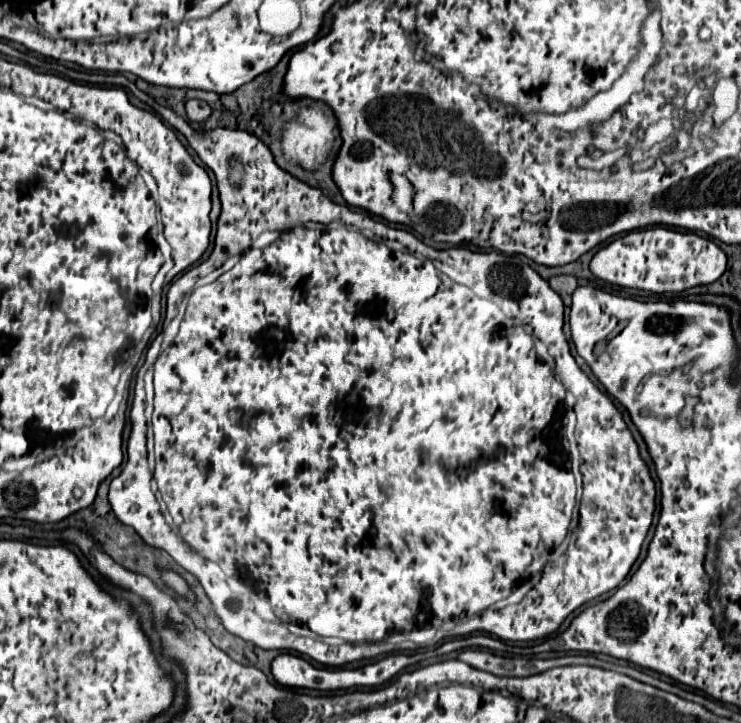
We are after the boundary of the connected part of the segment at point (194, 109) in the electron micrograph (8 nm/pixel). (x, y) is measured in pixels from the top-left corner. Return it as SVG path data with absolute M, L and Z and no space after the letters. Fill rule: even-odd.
M189 100L185 104L185 108L187 108L189 120L193 120L193 122L205 122L211 116L211 106L203 100Z

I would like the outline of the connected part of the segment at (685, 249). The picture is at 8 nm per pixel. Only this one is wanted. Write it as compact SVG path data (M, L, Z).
M647 228L629 232L611 244L603 246L591 260L591 272L611 284L647 290L653 294L683 292L693 286L703 286L719 280L725 272L725 252L705 236L695 232L677 232L667 228Z

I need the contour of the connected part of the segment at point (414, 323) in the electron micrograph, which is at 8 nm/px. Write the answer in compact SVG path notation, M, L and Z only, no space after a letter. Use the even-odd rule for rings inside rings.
M155 104L155 112L157 112L157 114L159 114L159 116L161 116L161 118L163 118L163 120L165 120L165 122L167 122L167 124L171 124L171 126L173 126L173 128L175 128L175 130L179 130L179 132L181 132L181 134L183 134L183 136L185 136L185 138L187 138L187 142L189 142L189 144L191 144L191 148L193 148L193 150L195 150L195 152L197 152L197 156L199 156L199 158L201 158L201 162L203 162L203 164L205 164L205 166L209 166L209 168L211 168L211 170L213 170L213 174L215 174L215 180L217 180L217 188L219 188L219 196L221 196L221 204L223 204L223 210L221 210L221 216L219 216L219 222L217 222L217 236L215 236L215 248L213 248L213 254L211 254L211 256L209 256L209 260L207 260L207 262L203 262L203 264L201 264L201 266L197 266L197 268L191 268L191 270L189 270L189 272L187 272L187 274L183 274L183 276L181 276L181 278L179 278L179 280L177 280L177 282L175 282L175 284L173 284L173 286L171 286L171 288L169 288L169 292L167 292L167 314L165 314L165 318L167 318L167 320L173 320L173 318L175 318L175 308L177 308L177 304L179 304L179 302L181 302L181 298L183 298L183 297L184 297L184 296L185 296L185 294L186 294L186 293L187 293L187 292L188 292L188 290L189 290L189 288L191 288L191 284L195 284L195 282L197 282L197 276L199 276L199 278L201 278L201 276L205 276L205 274L208 274L208 275L206 275L206 276L205 276L205 277L204 277L204 278L201 278L201 279L200 279L200 284L201 284L201 285L205 285L205 284L207 284L207 286L201 286L201 288L195 288L195 290L193 290L193 294L191 294L191 296L189 296L189 304L187 304L187 299L186 299L186 296L185 296L185 297L184 297L184 299L183 299L183 300L182 300L182 302L181 302L181 303L180 303L180 305L179 305L179 306L178 306L178 314L177 314L177 316L176 316L176 317L178 317L178 318L179 318L179 317L180 317L180 319L182 319L182 318L183 318L183 322L181 322L181 328L179 328L179 334L177 334L177 336L175 336L175 340L173 340L173 344L171 344L171 346L169 346L169 348L165 348L165 350L163 350L163 354L161 354L161 348L148 348L148 349L149 349L149 350L148 350L148 351L147 351L147 353L146 353L146 359L145 359L145 362L144 362L144 364L143 364L143 366L142 366L142 367L141 367L141 368L140 368L140 370L139 370L139 371L138 371L138 373L137 373L137 376L136 376L136 385L135 385L135 389L134 389L134 399L133 399L133 402L132 402L132 407L131 407L131 410L130 410L130 416L129 416L129 420L130 420L130 421L131 421L131 424L133 424L133 430L131 430L131 438L129 438L129 444L127 444L127 464L125 464L125 468L123 468L123 470L121 470L121 472L119 472L119 476L115 476L115 478L113 478L113 480L111 480L111 486L109 486L109 502L111 502L111 508L113 508L113 512L115 512L115 516L117 516L117 518L119 518L119 520L121 520L121 522L123 522L123 524L127 524L127 526L131 526L131 528L133 528L133 530L135 530L135 532L137 532L137 534L139 534L139 536L141 536L141 538L143 538L143 540L145 540L145 542L147 542L147 544L149 544L149 546L155 546L155 548L161 548L161 550L165 550L165 552L167 552L167 554L169 554L169 556L171 556L171 558L173 558L173 560L175 560L175 562L177 562L177 564L179 564L179 566L183 566L183 568L185 568L185 570L187 570L187 572L191 572L191 574L195 574L195 576L197 576L197 578L199 578L199 583L200 583L200 584L201 584L201 586L203 586L203 590L205 590L205 592L207 592L207 596L208 596L208 597L209 597L209 600L211 600L211 602L213 602L213 606L215 606L215 612L217 612L217 616L219 616L219 618L221 618L221 622L223 622L223 626L225 626L225 628L227 628L227 630L229 630L229 632L231 632L231 634L235 634L235 636L239 636L239 638L243 638L243 640L247 640L247 642L251 642L251 644L255 644L255 646L259 646L259 648L263 648L263 650L293 650L293 652L299 652L299 654L305 654L305 656L309 656L309 658L313 658L313 660L315 660L315 662L319 662L319 664L321 664L321 665L323 665L323 666L325 666L325 667L342 667L342 666L344 666L344 665L346 665L346 664L347 664L347 662L353 662L353 660L361 660L361 658L375 658L375 656L379 656L379 654L387 654L387 652L400 652L400 651L405 651L405 650L407 650L407 651L409 651L409 650L411 650L411 651L416 651L416 650L419 650L419 649L423 649L423 648L429 648L429 647L434 647L434 646L435 646L435 645L437 645L437 644L438 644L438 643L440 643L440 642L442 642L442 641L444 641L444 640L446 640L446 639L448 639L448 638L450 638L450 637L462 637L462 636L466 636L466 635L470 635L470 634L472 634L472 633L475 633L475 632L489 632L489 634L493 634L493 636L497 636L497 638L501 638L501 640L511 640L511 642L521 642L521 640L539 640L539 638L545 638L545 636L549 636L549 634L553 634L553 632L555 632L555 630L557 630L557 628L559 628L559 626L561 626L561 624L563 624L563 620L565 620L565 618L567 618L567 616L569 616L569 614L571 614L571 612L573 612L573 610L577 610L577 608L579 608L579 606L583 606L583 604L587 604L587 602L589 602L589 600L593 600L593 598L597 598L597 596L601 596L601 594L605 594L605 592L611 592L611 590L613 590L613 588L617 588L617 586L619 586L619 584L621 584L621 582L623 582L623 580L625 580L625 576L627 576L627 574L629 574L629 570L631 570L631 566L633 566L633 562L635 562L635 560L637 560L637 556L639 556L639 552L641 552L641 546L643 546L643 540L645 540L645 536L647 536L647 532L649 532L649 528L651 528L651 522L653 522L653 512L655 512L655 496L657 496L657 492L655 492L655 482L653 482L653 478L651 478L651 474L649 474L649 468L647 468L647 464L645 464L645 462L643 462L643 458L641 458L641 456L639 456L639 448L637 448L637 444L635 444L635 440L633 440L633 436L631 436L631 432L629 432L629 428L627 428L627 424L625 424L625 420L623 420L623 416L621 416L621 412L619 412L619 410L617 410L617 406L615 406L615 404L613 404L613 400L611 400L611 398L609 398L609 396L607 396L607 394L605 394L605 392L603 392L603 390L599 390L599 388L597 388L597 386L595 386L595 384L593 384L593 382L591 382L591 380L589 380L589 378L587 378L587 376L585 376L585 374L583 374L583 372L581 372L581 368L579 368L579 366L577 366L577 362L575 362L575 358L573 358L573 356L571 356L571 352L569 352L569 344L567 344L567 340L565 340L565 334L563 334L563 302L561 302L561 296L559 296L559 294L557 294L557 292L555 292L555 290L553 290L553 288L551 288L551 286L549 286L549 282L548 282L548 281L547 281L547 280L544 280L544 279L543 279L543 278L541 278L541 276L539 276L539 274L537 274L537 272L535 272L535 270L533 270L533 268L531 268L531 266L529 266L529 264L525 264L525 262L521 262L521 260L519 260L519 256L507 256L507 254L501 254L501 252L496 252L496 251L488 251L488 252L485 252L485 251L480 251L480 252L479 252L479 251L473 251L473 250L471 250L471 249L469 249L469 248L468 248L468 247L465 247L465 246L456 246L456 247L460 247L460 248L456 248L456 247L454 247L454 248L450 248L450 249L444 249L444 250L438 250L438 249L434 249L434 248L432 248L432 247L431 247L431 246L430 246L430 248L429 248L429 246L425 246L425 244L423 244L423 242L419 242L419 240L417 240L417 238L415 238L415 236L413 236L413 234L411 234L411 232L405 232L405 230L395 230L395 228L391 228L391 227L390 227L390 226L388 226L388 225L385 225L385 224L384 224L384 223L383 223L383 222L380 222L380 221L377 221L377 220L375 220L375 219L373 219L373 218L372 218L372 217L371 217L371 216L370 216L370 215L369 215L369 214L368 214L368 213L365 213L365 212L353 212L353 210L349 210L349 208L347 208L347 206L337 206L337 204L333 204L333 202L331 202L331 200L329 200L329 198L327 198L327 196L323 196L323 194L321 194L321 190L319 190L319 188L311 188L311 186L307 186L307 184L303 184L303 182L299 182L299 180L295 180L295 178L293 178L293 176L291 176L291 174L289 174L289 172L285 172L285 170L281 170L281 168L279 168L279 166L277 166L277 164L275 164L275 160L273 160L273 154L271 154L271 150L269 150L269 148L267 148L267 146L265 146L265 144L263 144L263 142L261 142L261 140L259 140L259 138L257 138L257 136L253 136L253 134L249 134L249 132L243 132L243 130L227 130L227 128L215 128L215 130L211 130L211 132L199 132L199 130L193 130L193 128L191 128L191 126L189 126L189 124L187 124L187 122L185 122L185 120L183 120L183 118L181 118L181 116L177 116L177 114L175 114L175 112L173 112L173 110L171 110L171 108L165 108L165 106L159 106L159 104ZM331 222L337 222L337 223L339 223L339 224L341 224L341 225L342 225L342 226L339 226L339 228L333 228L333 230L331 230ZM265 230L279 230L279 232L281 232L281 236L279 236L279 238L277 238L277 242L273 242L273 244L271 244L271 246L267 246L267 248L263 248L263 250L253 250L253 248L251 248L251 242L253 242L253 240L255 240L255 238L257 238L257 236L259 236L259 234L261 234L261 232L265 232ZM399 242L401 242L401 244L407 244L407 242L413 242L413 244L409 244L409 248L407 248L407 250L409 250L409 252L403 252L403 250L402 250L402 249L401 249L401 248L400 248L400 243L399 243ZM245 252L247 252L247 256L243 256L243 258L245 258L245 260L247 260L247 262L251 262L251 268L243 268L243 266L245 266L245 262L239 262L239 264L237 264L237 263L238 263L238 261L239 261L239 260L240 260L240 256L235 256L235 254L245 254ZM153 365L154 365L154 393L155 393L155 395L154 395L154 410L153 410L153 420L151 420L151 426L153 426L153 436L154 436L154 446L155 446L155 452L154 452L154 453L155 453L155 458L156 458L156 464L155 464L155 480L156 480L156 482L157 482L157 486L159 486L159 490L161 490L161 494L163 494L163 499L162 499L162 496L161 496L161 494L160 494L160 492L159 492L159 490L158 490L158 488L157 488L157 486L154 486L154 484L153 484L153 482L154 482L154 476L153 476L153 472L152 472L152 470L151 470L151 468L150 468L150 466L149 466L149 463L148 463L148 451L147 451L147 446L146 446L146 436L147 436L147 426L146 426L146 419L145 419L145 414L144 414L144 412L145 412L145 408L146 408L146 402L145 402L145 390L144 390L144 387L145 387L145 382L144 382L144 376L145 376L145 373L146 373L146 372L147 372L147 371L148 371L148 369L149 369L149 368L150 368L150 366L153 366ZM570 406L575 406L575 412L577 412L577 428L575 428L575 438L577 438L577 448L579 448L579 470L581 470L581 476L583 476L583 495L582 495L582 496L581 496L581 500L580 500L580 501L579 501L579 505L581 505L581 506L579 506L579 524L577 524L577 530L575 530L575 529L573 529L573 530L572 530L572 531L570 531L570 532L569 532L569 527L570 527L570 523L571 523L571 520L572 520L572 514L573 514L573 510L574 510L574 507L575 507L575 505L576 505L576 484L575 484L575 478L574 478L574 476L573 476L573 474L571 474L571 470L569 470L569 456L567 456L567 454L565 454L565 448L567 448L567 438L565 438L565 434L563 434L563 426L561 426L561 418L562 418L562 417L564 417L564 415L565 415L565 413L566 413L566 411L567 411L567 410L566 410L566 407L570 407ZM539 574L541 574L541 578L539 578L539 580L537 580L537 582L535 582L535 584L533 584L533 586L531 586L531 590L529 590L529 591L528 591L528 592L527 592L527 594L526 594L526 596L525 596L525 598L523 598L523 599L522 599L522 598L520 598L520 593L518 593L518 592L519 592L519 590L520 590L520 589L519 589L519 586L521 586L521 584L523 584L523 582L525 582L525 580L535 580L535 578L537 578L537 576L539 576ZM389 634L391 634L391 642L385 642L385 644L383 644L383 646L379 646L379 648L371 648L371 647L370 647L370 646L371 646L371 642L381 642L381 640L385 640L385 638L387 638L387 636L389 636ZM319 636L339 636L339 638L343 638L343 640L345 640L345 642L349 642L349 644L355 644L355 642L361 642L361 644L365 644L365 642L367 642L367 644L370 644L370 646L369 646L369 647L367 647L367 648L347 648L347 646L327 646L327 644L323 644L323 642L319 642Z

